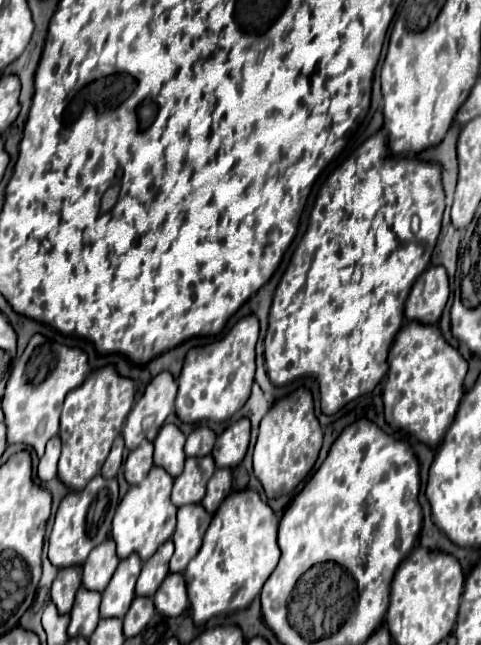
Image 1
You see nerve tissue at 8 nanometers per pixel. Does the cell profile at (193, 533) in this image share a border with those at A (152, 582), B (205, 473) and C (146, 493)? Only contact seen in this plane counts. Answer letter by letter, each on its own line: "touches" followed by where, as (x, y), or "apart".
A: touches (171, 555)
B: touches (189, 503)
C: touches (176, 523)

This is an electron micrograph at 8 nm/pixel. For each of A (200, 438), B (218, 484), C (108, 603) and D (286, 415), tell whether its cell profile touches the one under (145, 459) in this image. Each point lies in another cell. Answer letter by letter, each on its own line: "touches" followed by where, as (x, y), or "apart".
A: apart
B: apart
C: apart
D: apart

